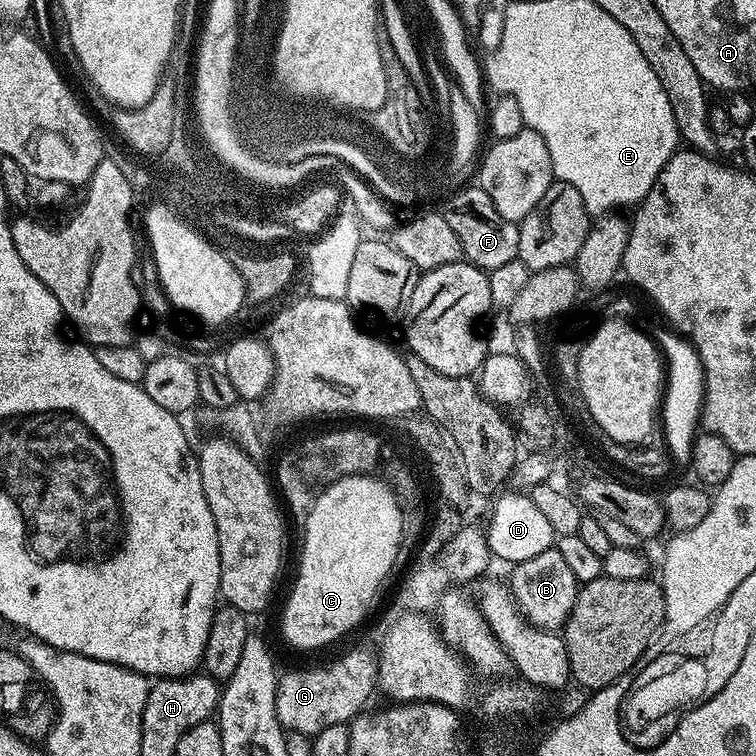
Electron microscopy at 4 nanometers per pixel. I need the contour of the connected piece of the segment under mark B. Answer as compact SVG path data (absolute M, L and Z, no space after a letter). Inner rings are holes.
M555 546L542 550L542 554L534 554L534 558L526 558L526 562L511 565L512 580L510 587L520 613L536 628L547 632L563 629L570 618L570 610L574 610L578 581L566 566L562 554L558 554Z

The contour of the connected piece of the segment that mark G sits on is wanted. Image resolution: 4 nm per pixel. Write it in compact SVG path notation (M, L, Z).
M348 652L325 668L300 668L276 682L278 722L288 732L314 737L326 726L348 724L365 711L368 699L378 688L378 660L368 652Z

